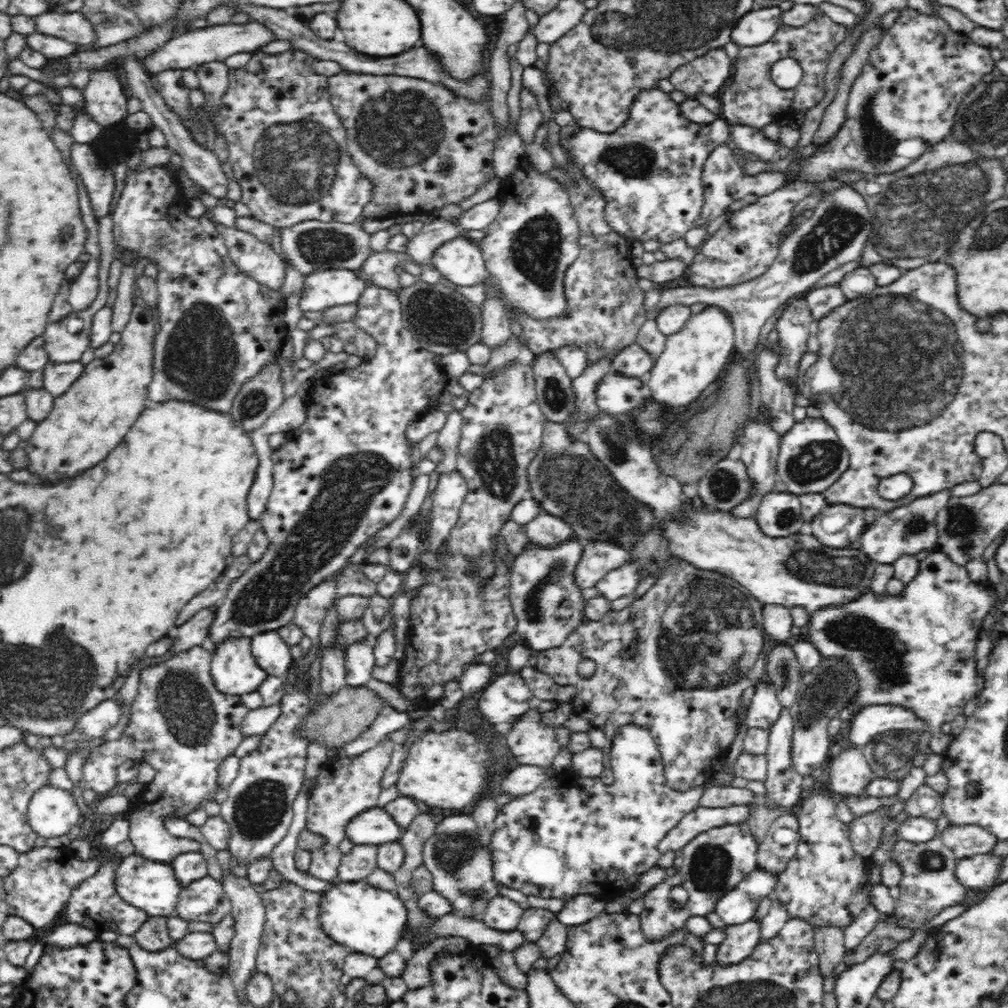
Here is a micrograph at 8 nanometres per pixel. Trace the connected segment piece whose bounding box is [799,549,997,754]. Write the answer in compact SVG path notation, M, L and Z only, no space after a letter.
M938 549L920 560L917 574L904 584L904 590L896 596L874 593L871 586L868 586L868 590L862 592L856 600L814 610L809 617L806 639L799 639L810 643L823 659L842 660L846 668L858 678L857 696L854 696L858 708L894 705L912 711L916 719L922 721L931 733L928 746L932 752L944 754L955 735L943 733L942 724L953 721L955 716L962 714L964 706L976 698L976 644L983 621L997 595L993 586L972 581L966 566L955 564Z

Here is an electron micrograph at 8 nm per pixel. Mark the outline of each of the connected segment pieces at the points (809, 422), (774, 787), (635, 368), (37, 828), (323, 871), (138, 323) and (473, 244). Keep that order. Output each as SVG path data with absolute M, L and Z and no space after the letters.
M805 417L795 421L780 436L775 476L787 486L787 492L823 492L848 468L849 452L840 444L834 427L823 417Z
M783 707L769 726L767 746L767 779L765 788L775 798L775 806L794 807L802 793L803 776L790 769L790 736L793 730L790 708Z
M637 342L618 350L614 357L613 372L626 376L645 377L655 362L655 356Z
M52 785L37 790L29 800L28 818L32 829L42 837L66 835L80 814L72 793Z
M390 740L377 742L360 752L358 756L342 756L332 764L325 764L317 776L315 785L310 791L306 812L304 833L312 833L328 842L325 850L315 854L309 874L327 881L336 881L337 868L341 863L341 852L336 848L347 837L347 826L363 812L382 806L379 796L383 789L383 778L390 764L396 745Z
M136 299L128 323L120 332L120 342L114 345L114 350L106 358L94 357L94 360L82 366L82 372L76 376L76 380L54 398L48 416L37 422L24 449L31 461L27 468L29 471L41 475L44 480L56 482L64 476L74 476L76 472L98 464L104 460L104 456L108 456L108 452L112 452L112 448L116 448L136 418L144 412L142 404L148 398L148 385L153 377L155 340L159 329L156 309Z
M464 235L440 242L430 254L430 266L458 286L474 286L490 275L480 242Z

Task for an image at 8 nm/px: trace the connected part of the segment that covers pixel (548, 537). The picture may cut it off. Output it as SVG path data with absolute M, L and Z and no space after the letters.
M542 510L536 512L536 516L532 516L528 522L524 522L522 529L529 540L538 540L542 544L554 542L554 540L564 540L569 535L574 535L571 534L568 523L564 523L557 516Z

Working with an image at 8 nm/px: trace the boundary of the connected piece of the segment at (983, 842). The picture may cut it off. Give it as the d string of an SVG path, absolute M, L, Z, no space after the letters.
M950 825L939 836L957 859L974 854L991 853L992 848L997 844L997 839L978 825L963 827Z

